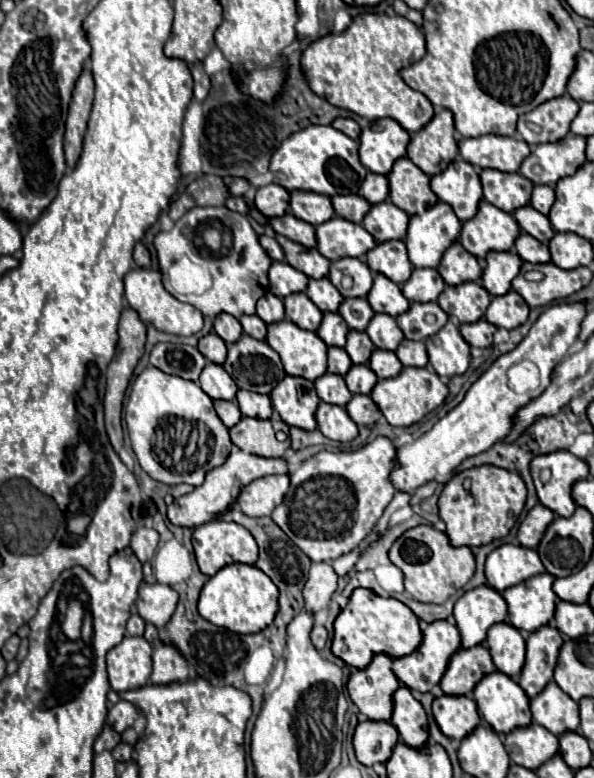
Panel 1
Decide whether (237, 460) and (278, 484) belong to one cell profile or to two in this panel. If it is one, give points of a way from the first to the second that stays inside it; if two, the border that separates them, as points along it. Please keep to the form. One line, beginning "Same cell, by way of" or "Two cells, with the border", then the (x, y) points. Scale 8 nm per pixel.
Two cells, with the border (236, 505), (240, 491), (246, 485), (249, 485), (252, 481), (260, 479), (260, 477), (266, 477), (266, 475), (289, 475)

